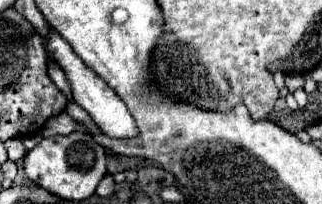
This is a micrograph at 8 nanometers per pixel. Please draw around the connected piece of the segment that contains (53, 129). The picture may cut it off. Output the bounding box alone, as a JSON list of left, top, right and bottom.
[41,113,77,137]

